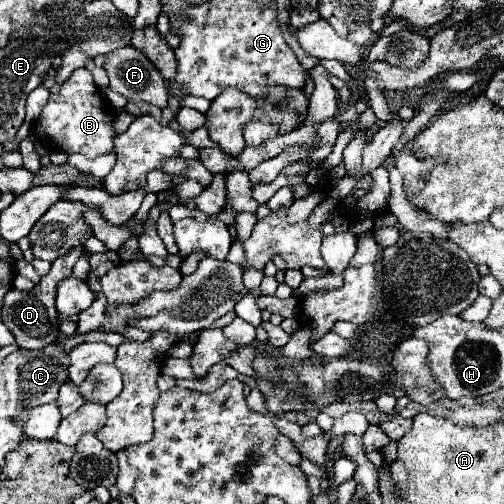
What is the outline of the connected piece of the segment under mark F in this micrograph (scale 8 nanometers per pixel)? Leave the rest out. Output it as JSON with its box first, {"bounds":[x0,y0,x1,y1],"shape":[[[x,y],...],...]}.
{"bounds":[105,46,167,108],"shape":[[[125,46],[107,54],[105,70],[109,76],[111,90],[119,92],[125,98],[139,96],[141,100],[167,108],[167,88],[161,72],[155,64],[139,50]]]}

